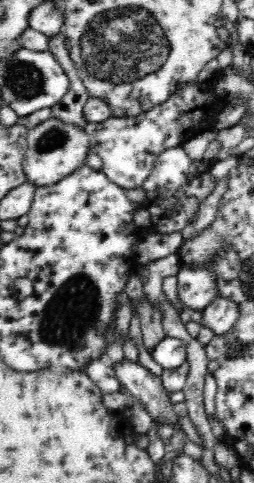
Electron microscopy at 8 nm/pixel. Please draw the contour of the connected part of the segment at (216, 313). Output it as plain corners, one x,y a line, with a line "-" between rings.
218,296
202,310
200,326
210,328
214,335
222,335
231,331
238,317
238,304
224,296

